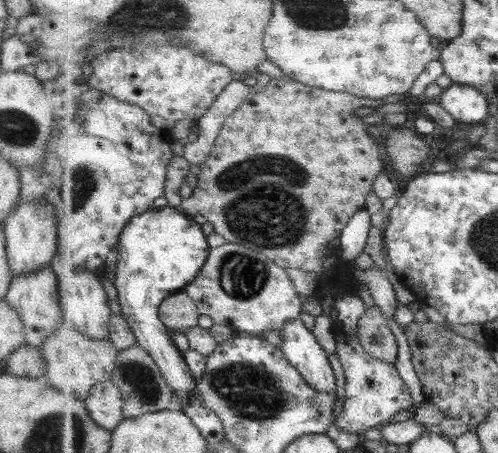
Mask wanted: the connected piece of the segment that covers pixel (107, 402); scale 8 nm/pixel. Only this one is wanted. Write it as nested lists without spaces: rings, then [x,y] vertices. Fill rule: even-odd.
[[[103,381],[97,383],[86,399],[91,417],[103,428],[114,430],[126,417],[123,415],[123,393],[115,383]]]

